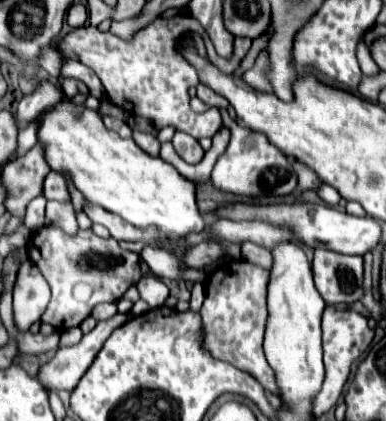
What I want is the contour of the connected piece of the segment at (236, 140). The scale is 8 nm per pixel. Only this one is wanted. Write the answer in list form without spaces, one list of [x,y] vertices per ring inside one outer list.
[[[219,109],[223,125],[230,132],[229,145],[223,155],[219,155],[213,173],[211,183],[227,193],[241,195],[241,197],[259,197],[259,195],[289,195],[297,187],[297,175],[293,173],[287,157],[271,143],[263,133],[255,133],[253,129],[245,127],[232,120],[226,109]]]

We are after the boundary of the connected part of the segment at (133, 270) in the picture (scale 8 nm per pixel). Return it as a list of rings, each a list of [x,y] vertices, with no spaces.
[[[41,227],[31,235],[29,241],[29,259],[39,267],[43,277],[47,279],[51,287],[51,301],[41,317],[41,321],[53,325],[57,331],[65,331],[71,327],[79,327],[83,319],[91,315],[95,305],[99,303],[115,303],[119,301],[125,291],[135,285],[141,279],[141,267],[139,267],[139,255],[133,251],[125,251],[119,247],[115,239],[101,239],[93,231],[81,231],[75,233],[75,237],[67,237],[59,227]]]

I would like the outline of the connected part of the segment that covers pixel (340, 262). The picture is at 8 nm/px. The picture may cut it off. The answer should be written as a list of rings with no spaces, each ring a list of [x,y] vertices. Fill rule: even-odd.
[[[317,247],[313,257],[315,287],[325,303],[349,307],[363,299],[363,257],[349,257]]]

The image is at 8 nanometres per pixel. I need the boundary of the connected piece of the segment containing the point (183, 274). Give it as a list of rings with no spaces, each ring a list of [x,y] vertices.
[[[145,247],[141,251],[141,259],[149,265],[149,269],[161,277],[161,279],[172,280],[191,280],[193,282],[203,283],[206,280],[206,275],[200,270],[194,269],[181,269],[179,267],[179,259],[169,253],[169,251],[163,251],[163,249],[157,249],[157,247]]]

